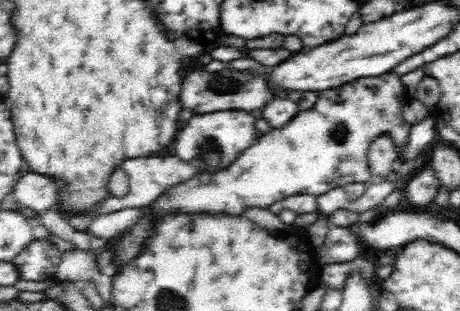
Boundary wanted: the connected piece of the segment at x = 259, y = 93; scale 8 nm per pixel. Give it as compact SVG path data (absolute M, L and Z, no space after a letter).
M228 67L218 72L208 72L204 68L191 68L192 72L184 78L182 84L183 108L194 110L198 114L216 112L216 110L246 111L262 108L272 100L268 80L264 74L252 74L246 70L233 70Z

